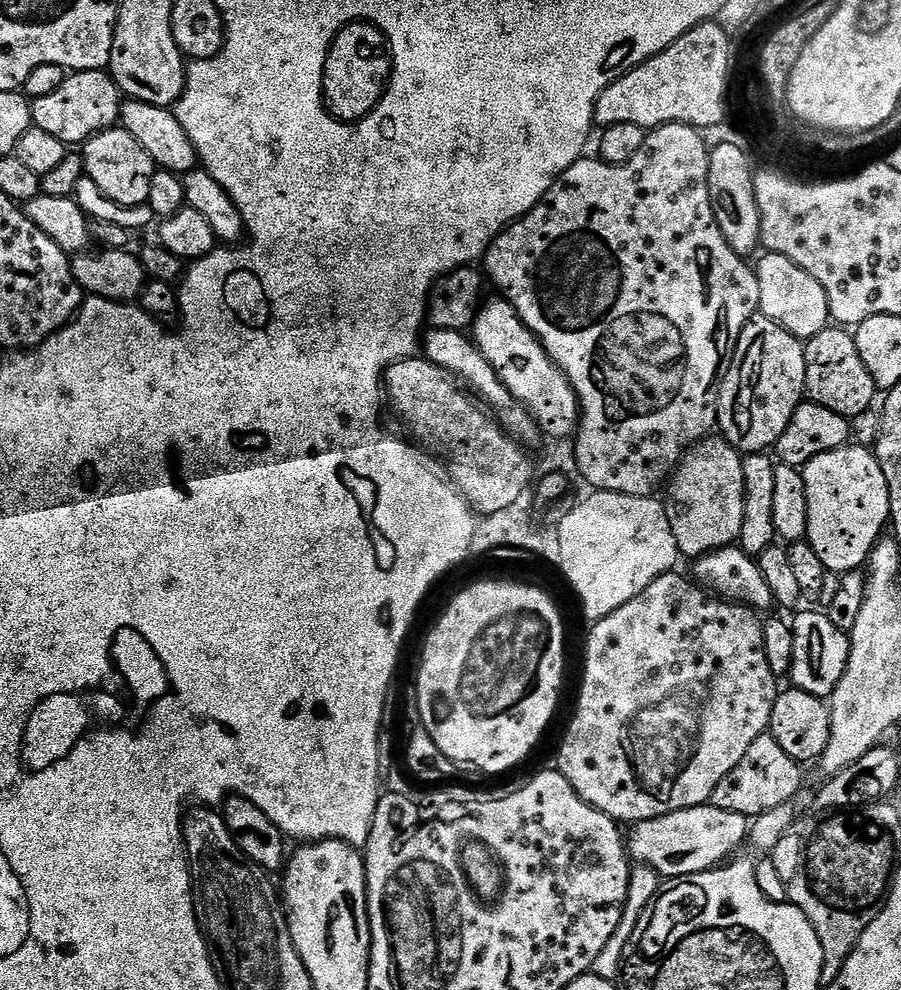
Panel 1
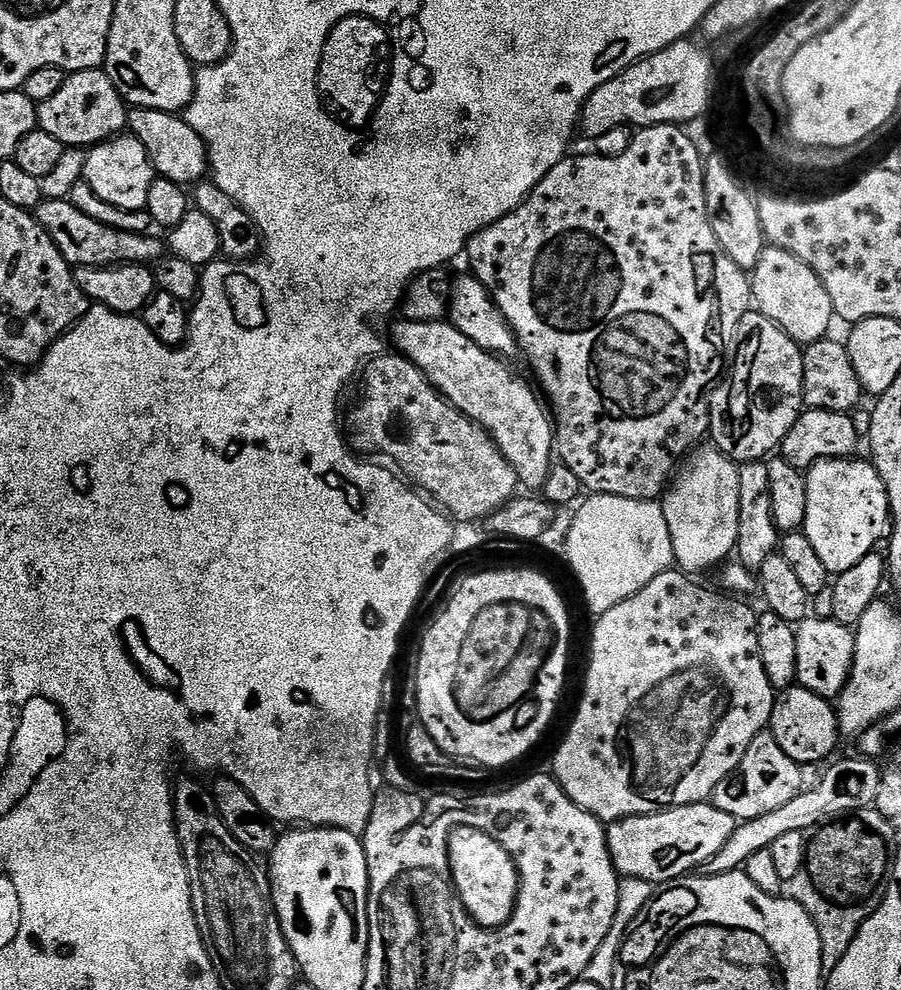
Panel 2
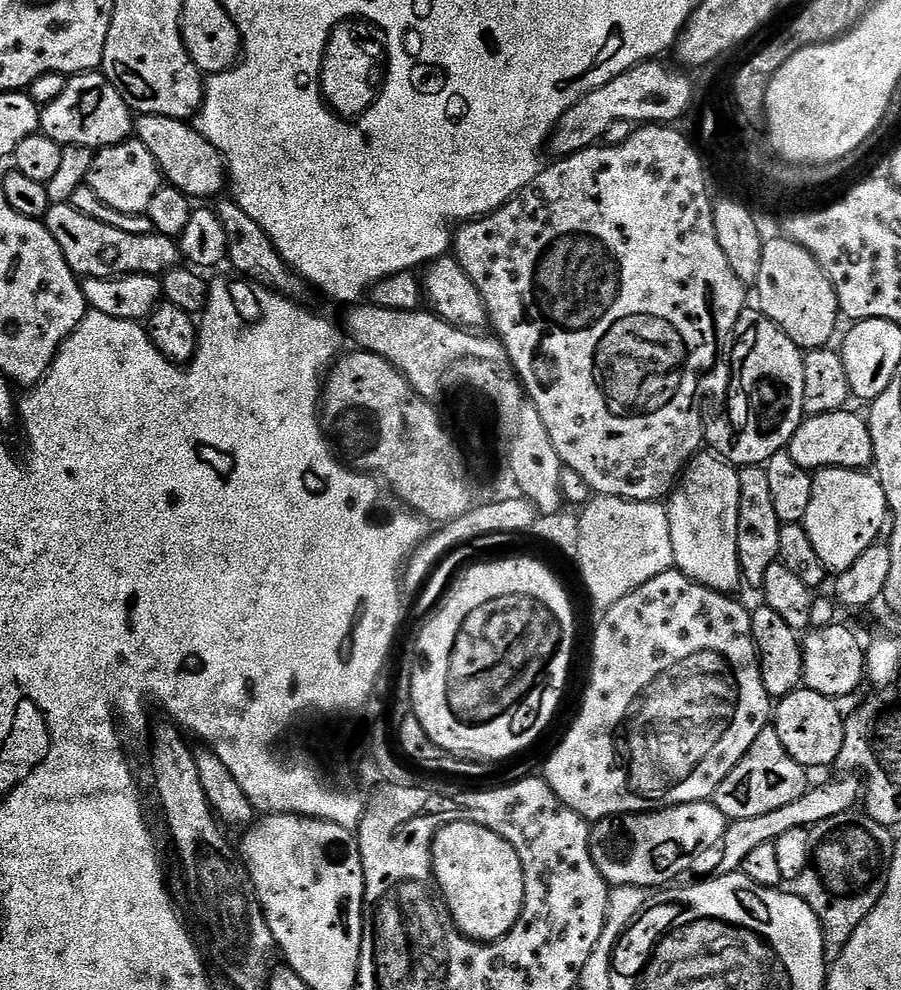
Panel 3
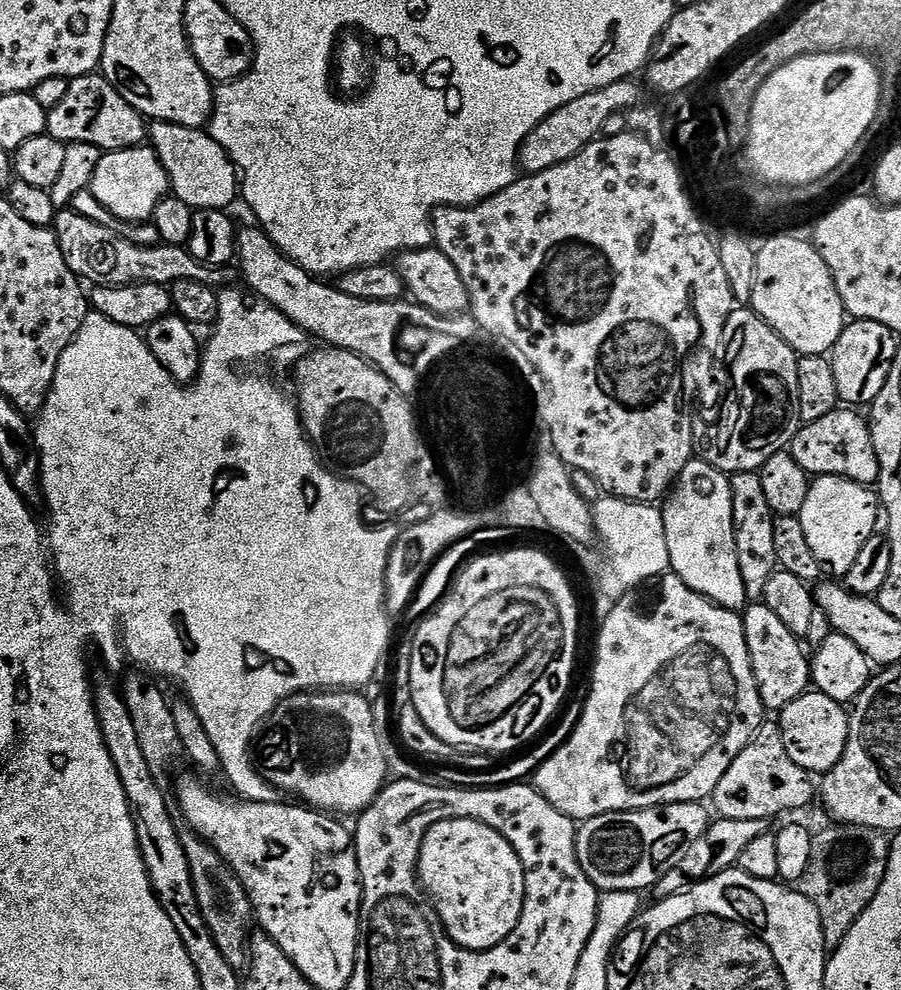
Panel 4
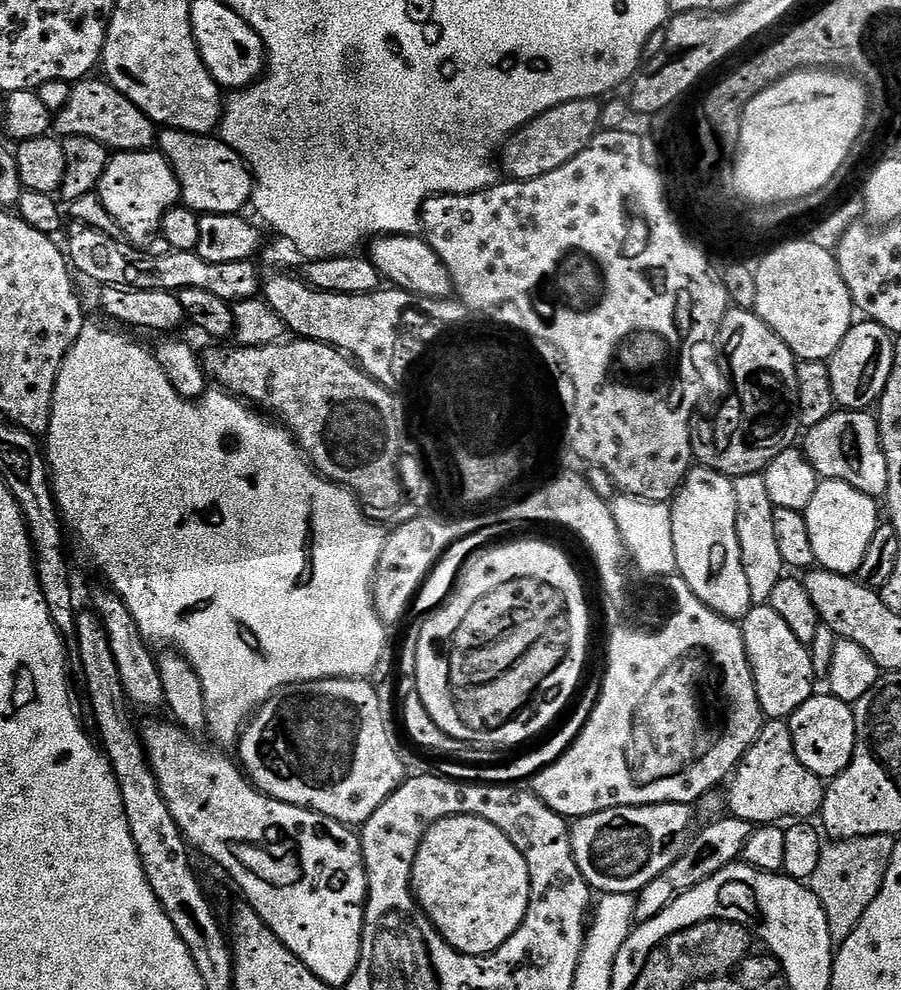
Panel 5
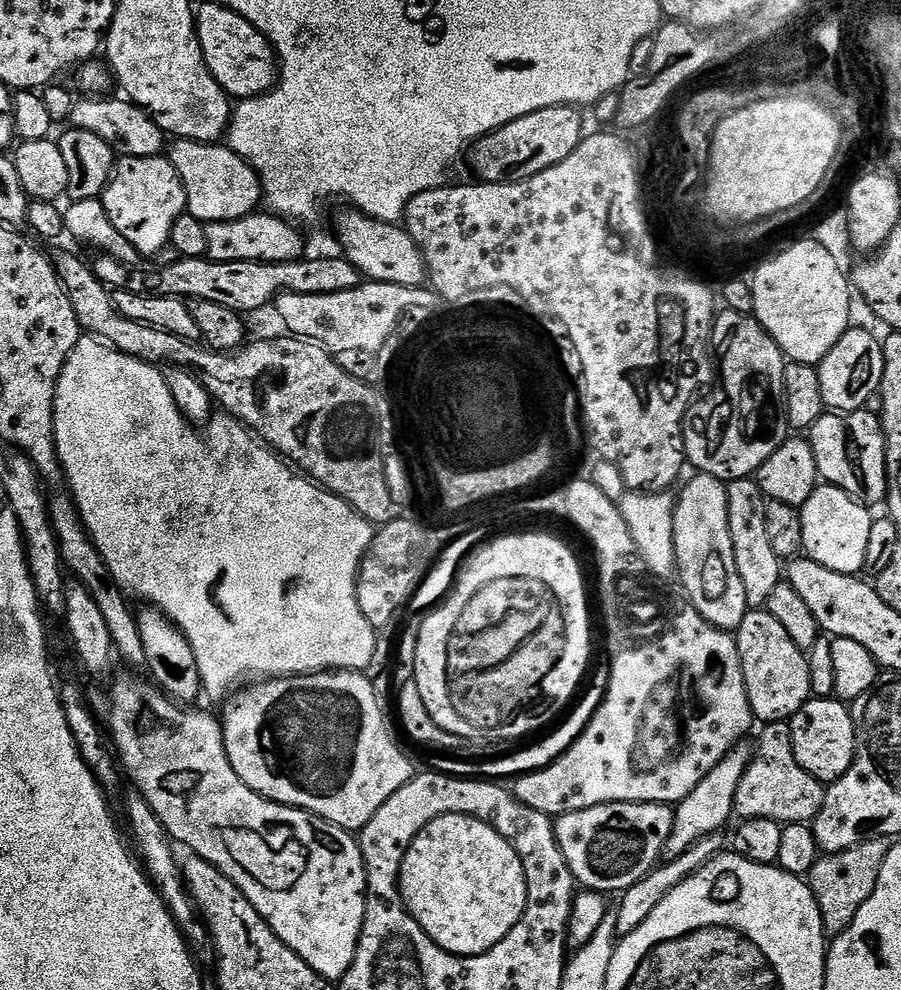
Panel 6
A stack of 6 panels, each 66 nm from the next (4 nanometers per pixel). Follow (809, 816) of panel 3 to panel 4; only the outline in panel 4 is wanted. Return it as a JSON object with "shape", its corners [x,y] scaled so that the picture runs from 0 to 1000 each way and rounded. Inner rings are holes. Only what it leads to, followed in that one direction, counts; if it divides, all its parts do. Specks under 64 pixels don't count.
{"shape":[[[795,826],[787,831],[785,838],[770,855],[766,855],[766,863],[744,879],[728,894],[726,903],[728,909],[738,909],[750,905],[754,901],[766,899],[788,887],[797,887],[797,883],[811,881],[820,874],[828,855],[837,851],[837,846],[851,844],[855,840],[855,832],[851,828],[820,828],[819,826]]]}

